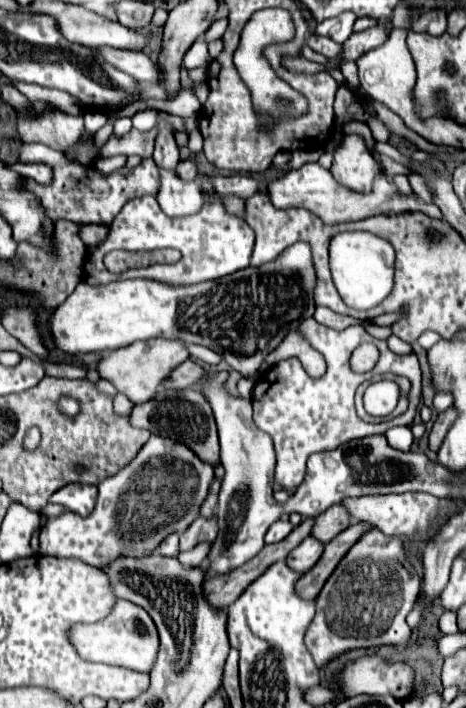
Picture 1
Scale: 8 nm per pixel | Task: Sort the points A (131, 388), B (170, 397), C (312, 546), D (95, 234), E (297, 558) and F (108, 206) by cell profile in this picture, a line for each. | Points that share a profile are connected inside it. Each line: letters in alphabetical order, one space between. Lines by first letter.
A
B
C E
D
F

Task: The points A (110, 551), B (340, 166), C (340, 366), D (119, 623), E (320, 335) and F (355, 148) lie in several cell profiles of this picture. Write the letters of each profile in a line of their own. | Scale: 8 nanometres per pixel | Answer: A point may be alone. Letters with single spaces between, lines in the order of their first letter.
A
B F
C E
D

